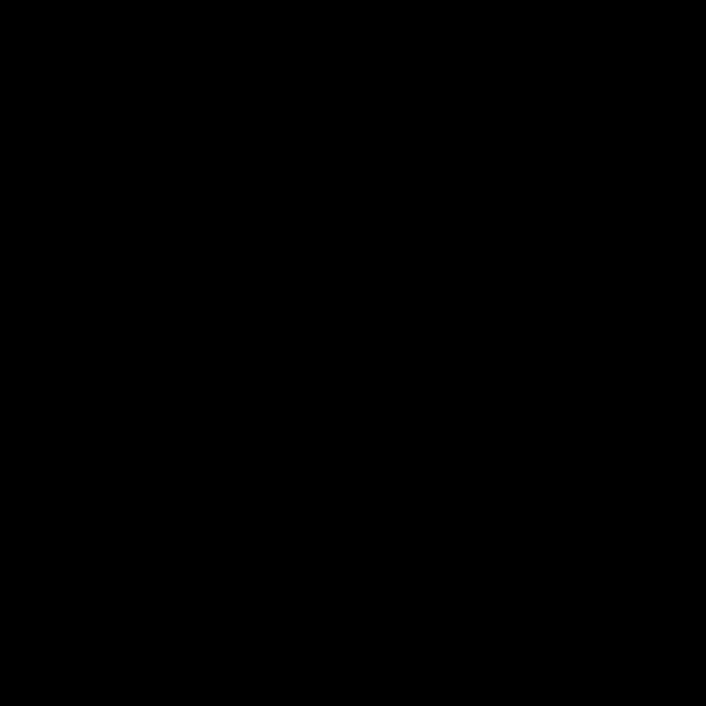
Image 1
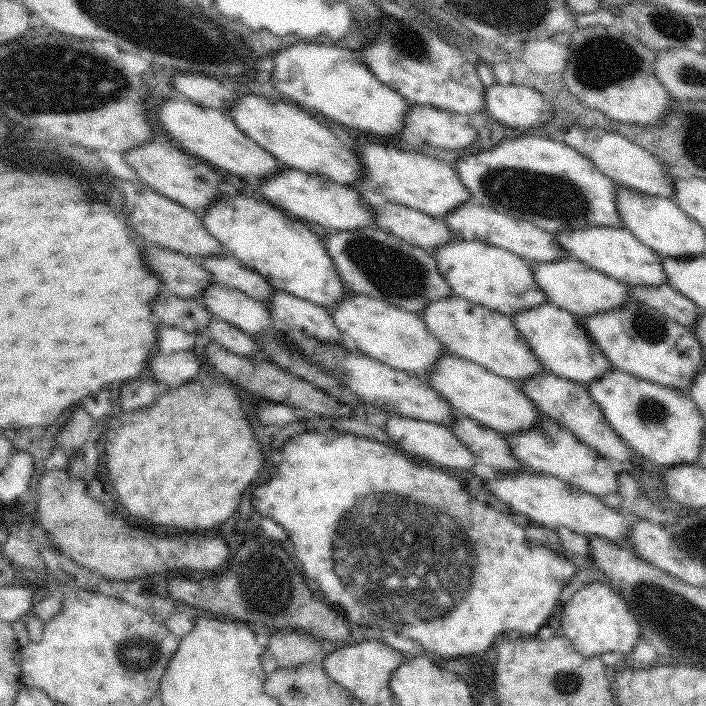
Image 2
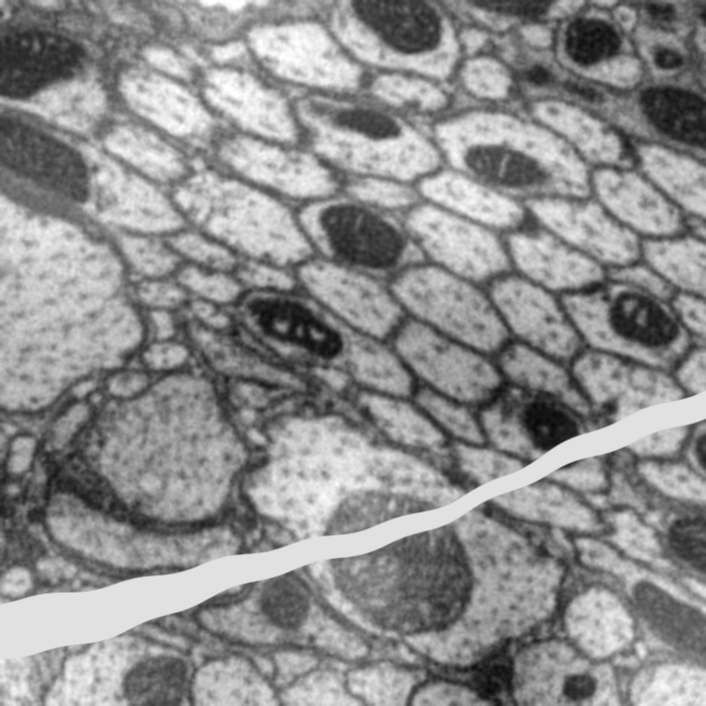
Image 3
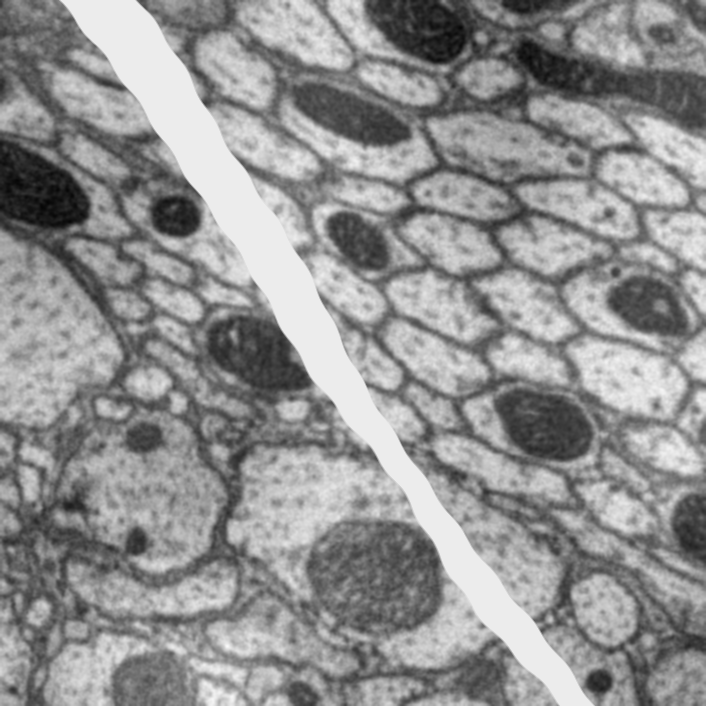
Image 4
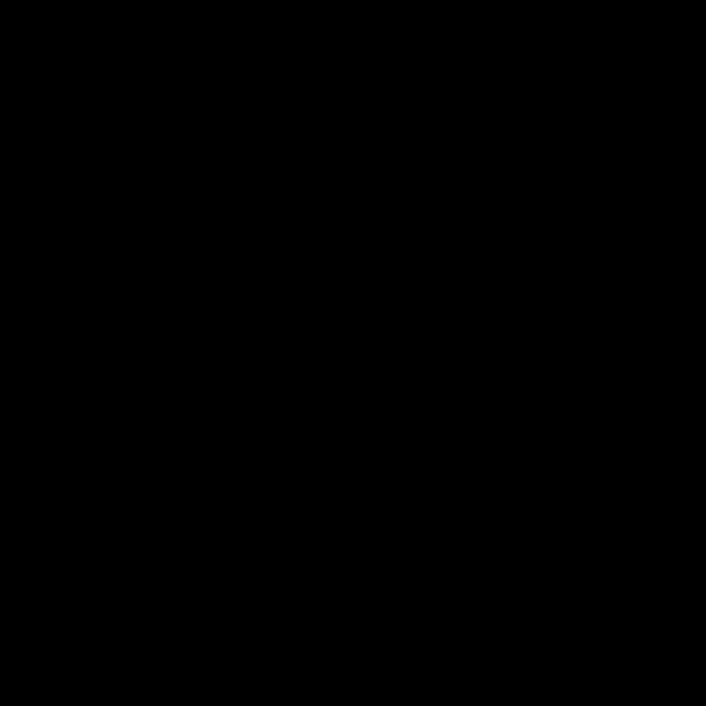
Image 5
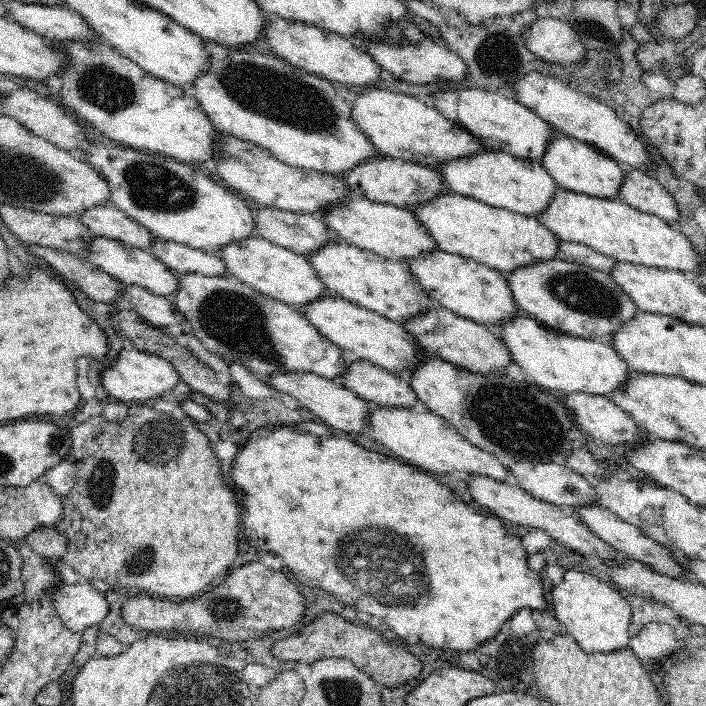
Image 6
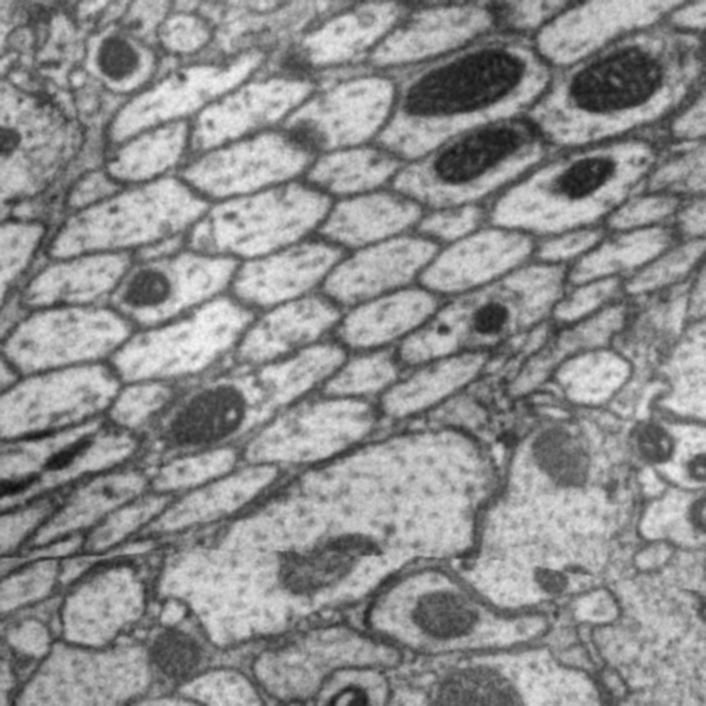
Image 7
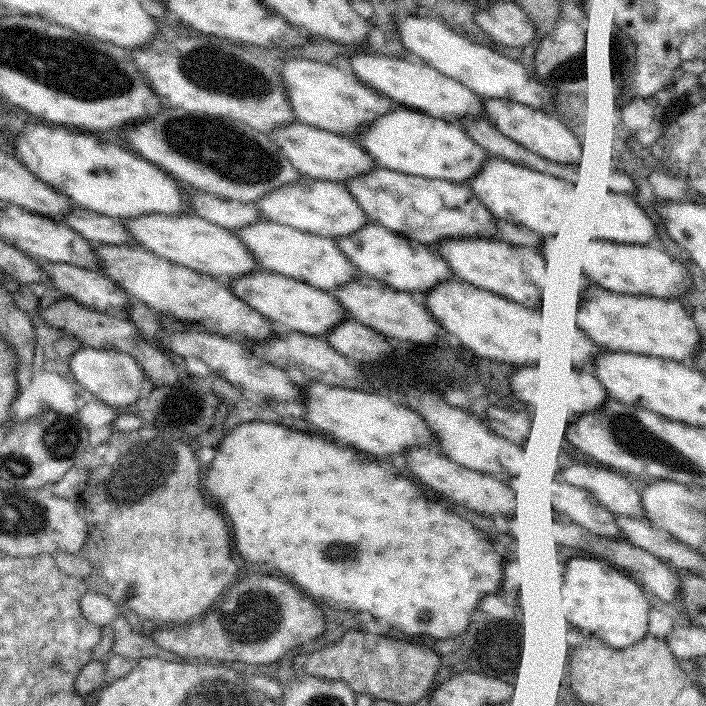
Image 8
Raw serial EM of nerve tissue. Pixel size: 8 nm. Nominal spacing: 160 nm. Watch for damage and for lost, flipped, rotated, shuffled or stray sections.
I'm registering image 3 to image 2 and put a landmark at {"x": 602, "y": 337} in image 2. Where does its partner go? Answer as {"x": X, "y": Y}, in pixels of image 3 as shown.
{"x": 599, "y": 327}

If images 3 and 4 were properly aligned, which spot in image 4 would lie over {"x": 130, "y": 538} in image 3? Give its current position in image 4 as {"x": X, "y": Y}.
{"x": 125, "y": 567}

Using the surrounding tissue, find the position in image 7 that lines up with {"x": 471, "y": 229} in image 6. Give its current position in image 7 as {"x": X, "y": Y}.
{"x": 248, "y": 230}

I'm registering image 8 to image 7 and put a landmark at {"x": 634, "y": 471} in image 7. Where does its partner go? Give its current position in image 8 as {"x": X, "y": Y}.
{"x": 75, "y": 469}

